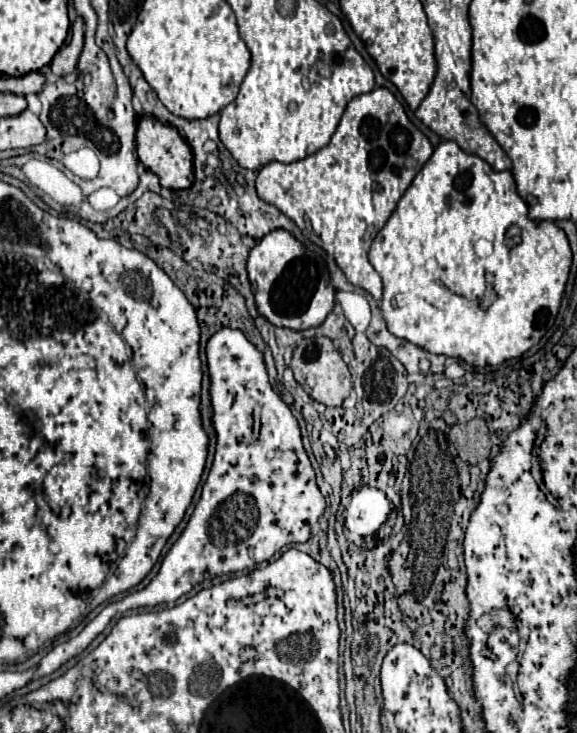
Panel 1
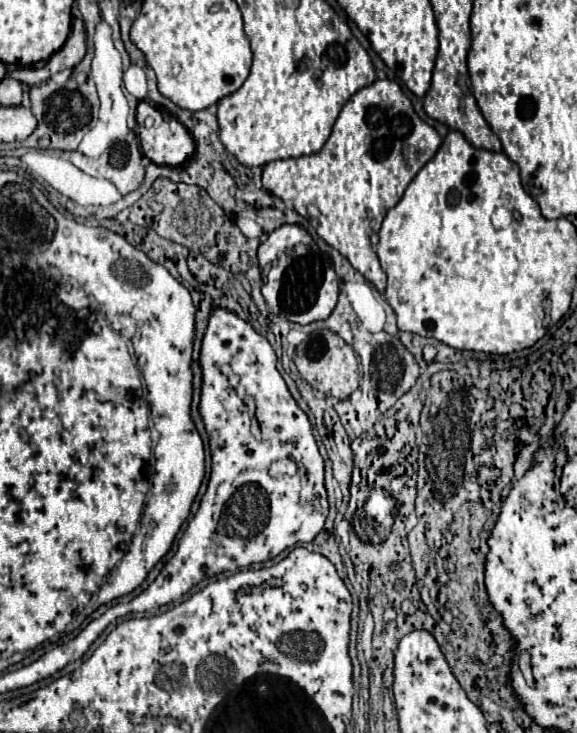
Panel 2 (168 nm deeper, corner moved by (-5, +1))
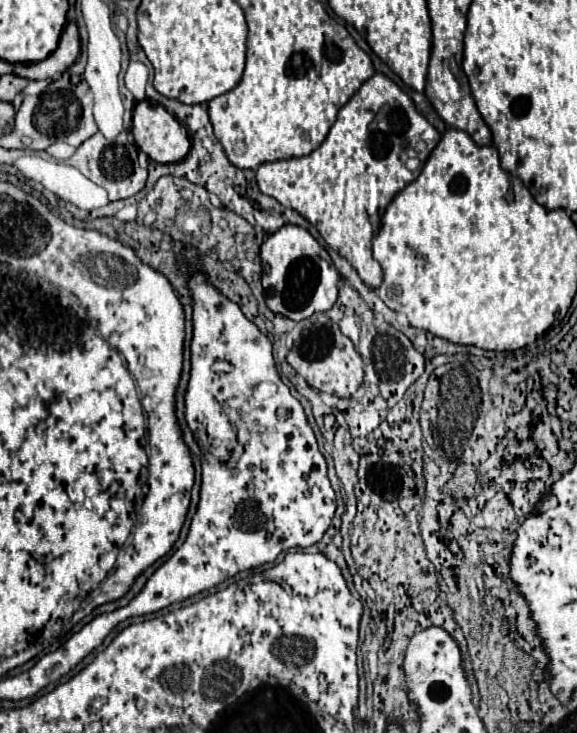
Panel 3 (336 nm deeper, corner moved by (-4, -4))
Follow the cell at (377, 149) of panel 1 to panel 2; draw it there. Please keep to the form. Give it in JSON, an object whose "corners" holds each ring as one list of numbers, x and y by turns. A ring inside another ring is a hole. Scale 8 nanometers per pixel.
{"corners":[[377,79,345,103,321,151,267,163,263,167,263,187,291,203,327,245,347,257,383,293,387,275,373,249,373,219,379,217,381,223,385,213,403,197,411,179,437,153,439,145,439,133,415,113,399,83]]}

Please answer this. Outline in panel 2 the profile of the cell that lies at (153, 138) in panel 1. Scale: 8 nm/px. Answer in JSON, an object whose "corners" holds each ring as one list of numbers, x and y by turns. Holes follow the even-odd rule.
{"corners":[[147,101,137,105,137,125,143,155,157,165,177,167,195,151,195,141,179,119]]}

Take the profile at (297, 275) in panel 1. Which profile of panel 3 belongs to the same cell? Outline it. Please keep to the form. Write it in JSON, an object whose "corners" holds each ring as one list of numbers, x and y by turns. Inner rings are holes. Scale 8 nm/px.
{"corners":[[282,226,260,248,262,258,262,288,266,306,280,316,294,322,310,318,314,312,326,312,334,306,338,298,338,280,328,252,312,238,312,234,302,226]]}

